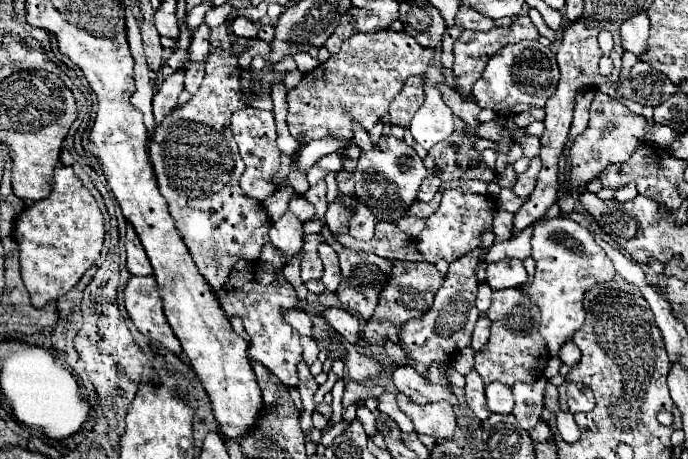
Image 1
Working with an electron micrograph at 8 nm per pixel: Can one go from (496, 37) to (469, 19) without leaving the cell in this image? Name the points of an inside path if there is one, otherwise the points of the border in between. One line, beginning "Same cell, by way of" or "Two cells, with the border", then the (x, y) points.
Two cells, with the border (463, 30), (487, 32), (487, 30), (490, 30), (491, 28), (510, 26), (512, 24), (512, 19)

